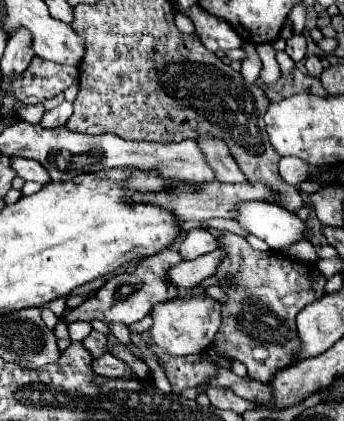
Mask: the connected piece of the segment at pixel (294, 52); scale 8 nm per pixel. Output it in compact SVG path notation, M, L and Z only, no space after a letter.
M294 34L290 40L286 40L286 54L288 54L294 62L304 60L304 58L306 58L306 38Z

